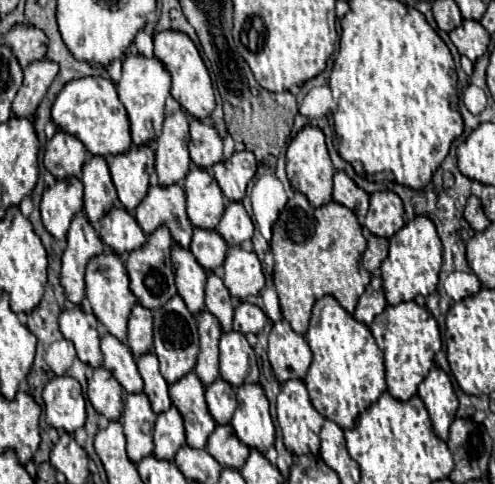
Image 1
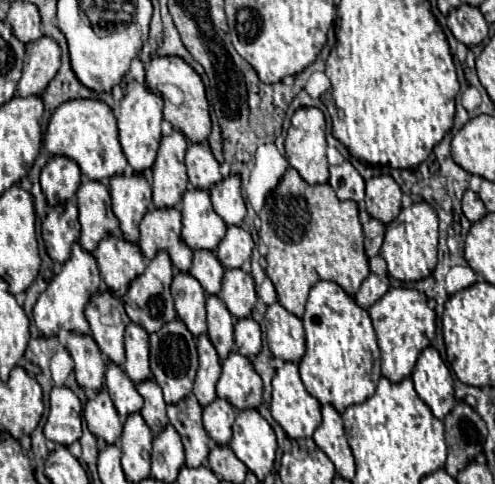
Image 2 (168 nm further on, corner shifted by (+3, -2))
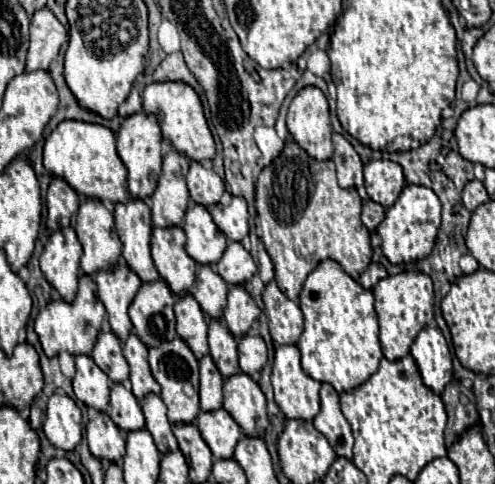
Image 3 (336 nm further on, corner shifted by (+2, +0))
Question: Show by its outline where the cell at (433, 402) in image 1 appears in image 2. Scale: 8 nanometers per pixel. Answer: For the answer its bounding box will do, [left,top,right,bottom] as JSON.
[411,347,455,419]

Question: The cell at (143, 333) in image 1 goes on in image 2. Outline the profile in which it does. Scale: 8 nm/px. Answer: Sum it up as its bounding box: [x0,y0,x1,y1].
[125,323,151,385]

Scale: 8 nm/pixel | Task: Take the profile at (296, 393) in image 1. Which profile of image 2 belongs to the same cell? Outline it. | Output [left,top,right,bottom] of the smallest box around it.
[271,361,321,439]

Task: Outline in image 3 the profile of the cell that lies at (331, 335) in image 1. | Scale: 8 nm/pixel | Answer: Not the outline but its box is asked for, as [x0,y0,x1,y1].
[298,261,382,393]

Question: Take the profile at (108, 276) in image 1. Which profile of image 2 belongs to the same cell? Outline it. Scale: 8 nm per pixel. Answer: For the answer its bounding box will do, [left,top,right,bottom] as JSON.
[85,291,129,365]

